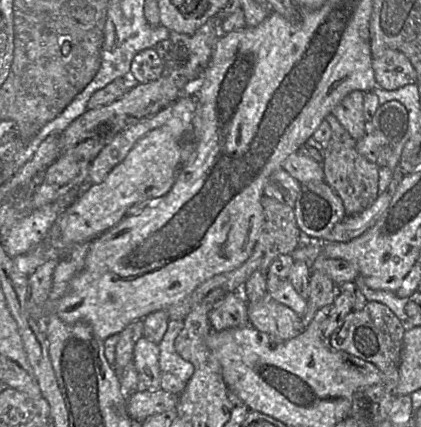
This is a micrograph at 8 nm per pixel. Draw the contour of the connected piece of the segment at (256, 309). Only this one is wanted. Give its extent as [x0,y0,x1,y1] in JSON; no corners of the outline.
[248,296,303,340]

